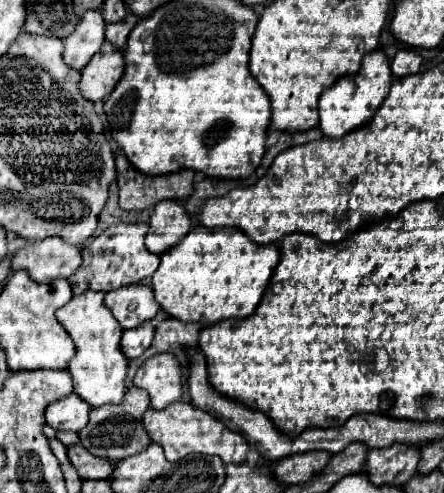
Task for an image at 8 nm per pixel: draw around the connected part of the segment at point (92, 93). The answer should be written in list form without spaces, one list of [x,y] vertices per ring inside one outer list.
[[[105,42],[93,60],[89,60],[89,64],[81,70],[79,90],[83,92],[83,98],[89,102],[105,100],[123,76],[123,66],[123,54]]]

